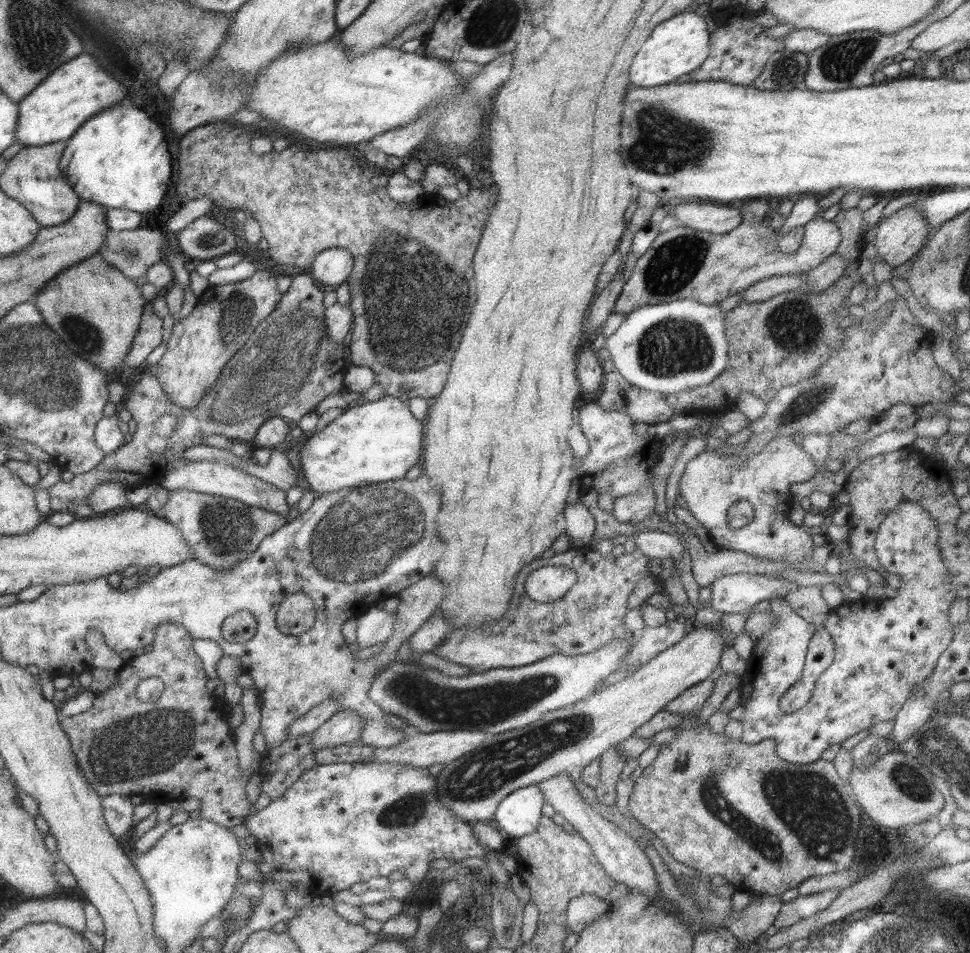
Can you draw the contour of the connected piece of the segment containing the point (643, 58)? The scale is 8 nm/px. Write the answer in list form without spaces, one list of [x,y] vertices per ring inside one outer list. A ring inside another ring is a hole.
[[[693,11],[681,12],[655,26],[629,68],[629,82],[635,86],[659,87],[674,83],[683,74],[690,74],[707,59],[710,34],[703,17]]]

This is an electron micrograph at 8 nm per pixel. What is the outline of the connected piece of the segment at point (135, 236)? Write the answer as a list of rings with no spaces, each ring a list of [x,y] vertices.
[[[162,228],[109,231],[99,255],[107,264],[112,264],[127,278],[135,281],[146,274],[152,264],[162,260],[162,256],[169,250],[171,236]]]

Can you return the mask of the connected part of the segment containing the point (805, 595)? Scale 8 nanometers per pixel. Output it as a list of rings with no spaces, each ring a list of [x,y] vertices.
[[[806,586],[791,590],[783,596],[784,602],[797,615],[820,629],[826,622],[826,616],[832,611],[828,601],[824,600],[820,593],[820,586]]]

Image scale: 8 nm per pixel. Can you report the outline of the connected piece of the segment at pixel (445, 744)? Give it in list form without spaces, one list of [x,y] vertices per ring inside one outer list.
[[[446,730],[437,732],[421,733],[411,731],[406,735],[406,739],[390,746],[389,748],[374,747],[370,760],[366,762],[377,762],[379,764],[407,764],[415,768],[428,768],[433,764],[445,766],[448,762],[459,759],[466,752],[472,752],[484,740],[487,739],[485,733],[481,731],[468,730]]]

